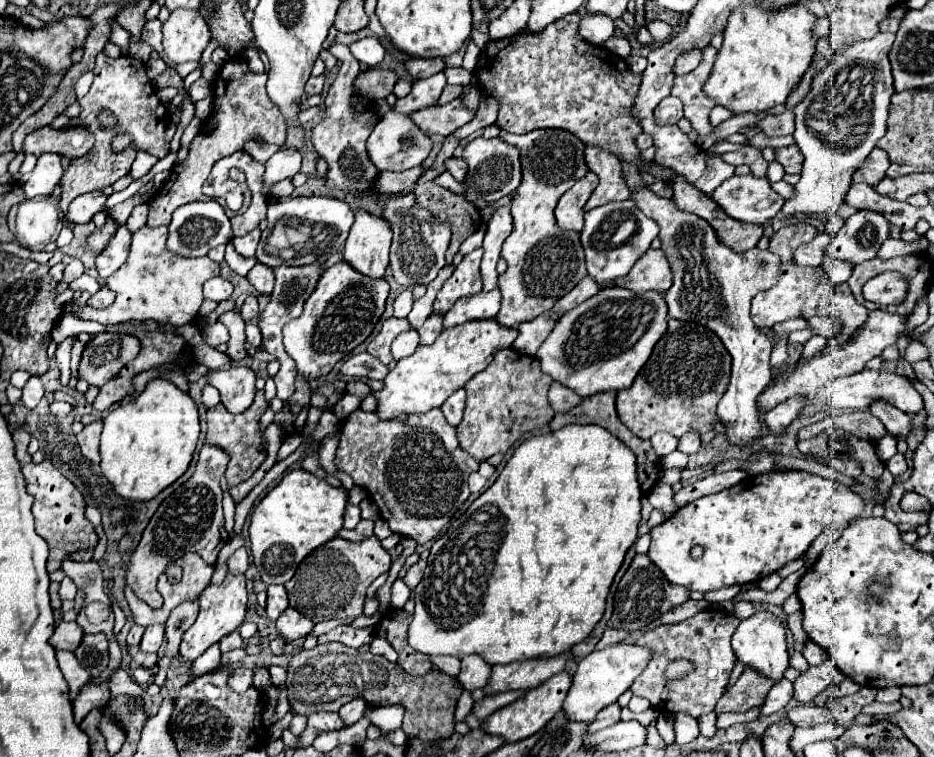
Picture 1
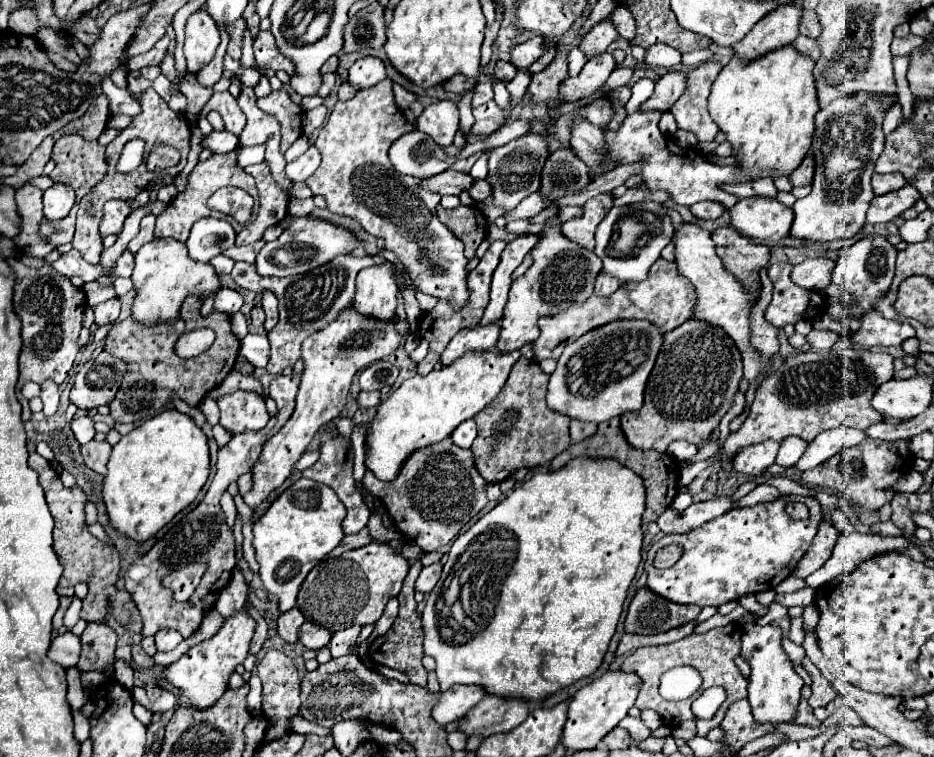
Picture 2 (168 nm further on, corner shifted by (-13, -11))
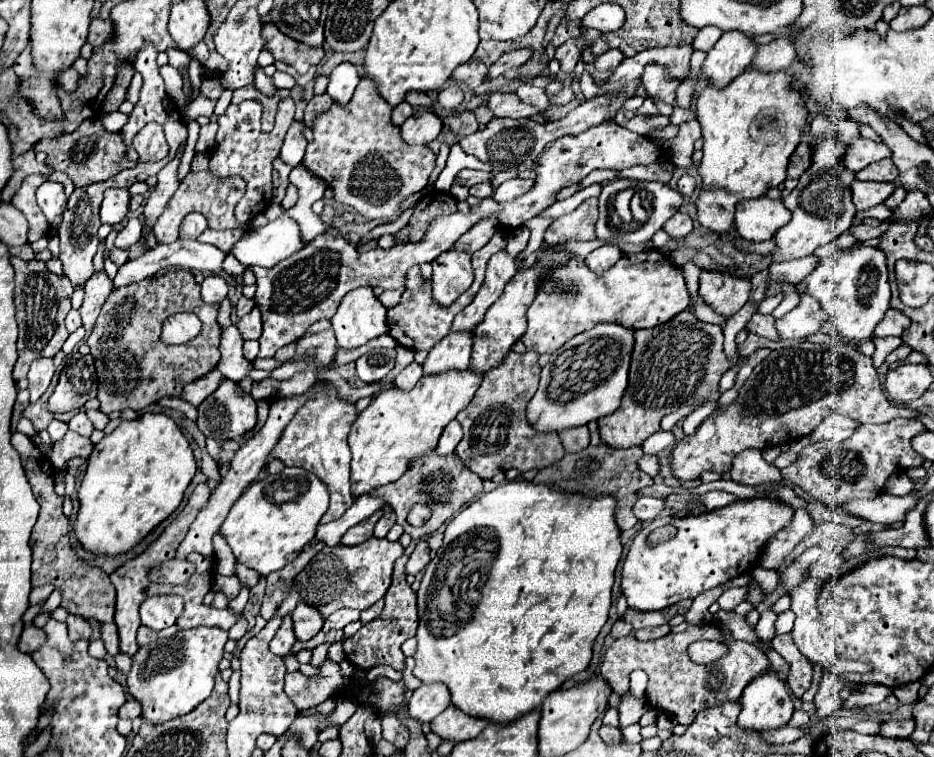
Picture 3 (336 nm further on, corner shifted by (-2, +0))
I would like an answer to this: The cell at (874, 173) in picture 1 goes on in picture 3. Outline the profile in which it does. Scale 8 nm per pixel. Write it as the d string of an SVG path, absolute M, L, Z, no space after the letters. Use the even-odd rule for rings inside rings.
M881 159L881 161L857 171L857 175L855 175L855 179L859 179L859 181L891 181L891 183L895 183L897 177L899 177L899 171L891 159Z

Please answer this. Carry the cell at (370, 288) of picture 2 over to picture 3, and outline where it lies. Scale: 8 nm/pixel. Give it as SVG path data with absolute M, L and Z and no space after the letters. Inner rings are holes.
M371 287L349 291L331 319L337 345L341 349L357 349L371 339L387 333L387 315Z

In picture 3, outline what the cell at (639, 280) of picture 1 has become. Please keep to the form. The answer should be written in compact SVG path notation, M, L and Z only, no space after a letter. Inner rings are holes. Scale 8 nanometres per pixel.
M649 249L649 251L641 251L641 253L633 253L633 255L631 253L623 255L611 269L607 269L601 275L593 273L585 265L583 257L571 255L565 265L553 267L539 281L537 295L527 311L529 327L527 327L527 333L521 337L521 341L531 351L553 353L561 345L565 345L571 337L593 329L597 323L619 323L619 325L633 329L633 331L635 329L651 329L661 323L667 323L669 319L673 319L675 315L685 311L687 305L689 305L689 293L687 293L687 287L685 287L681 273L675 269L671 259L657 249Z

